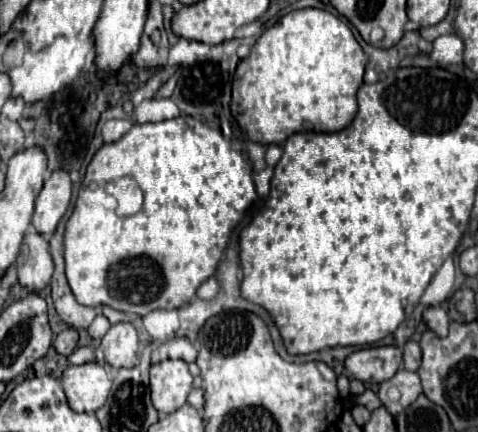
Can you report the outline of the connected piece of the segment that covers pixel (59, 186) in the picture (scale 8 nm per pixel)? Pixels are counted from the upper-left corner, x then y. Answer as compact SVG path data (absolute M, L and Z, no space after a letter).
M63 168L53 170L35 200L33 228L39 234L51 234L57 228L61 216L67 212L69 200L71 200L69 172Z

